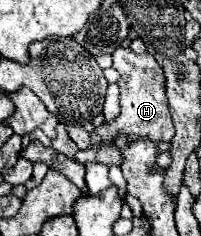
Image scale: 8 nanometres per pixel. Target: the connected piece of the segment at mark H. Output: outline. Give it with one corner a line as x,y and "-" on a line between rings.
117,47
113,53
113,67
121,73
119,79
119,91
121,91
121,113
119,117
103,127
97,127
91,135
91,147
95,147
99,141
109,141
119,133
125,133
129,141
137,137
151,137
153,141
171,141
175,133
175,125
169,113
169,101
165,93
165,75
159,63
151,53
133,53
129,47

